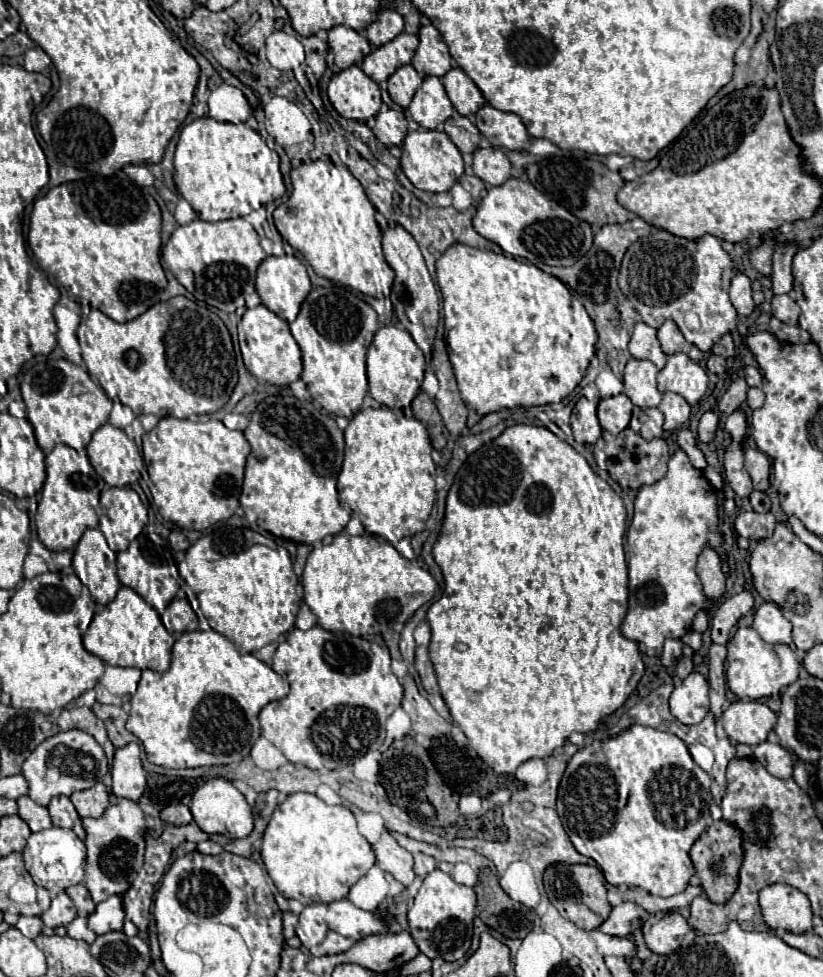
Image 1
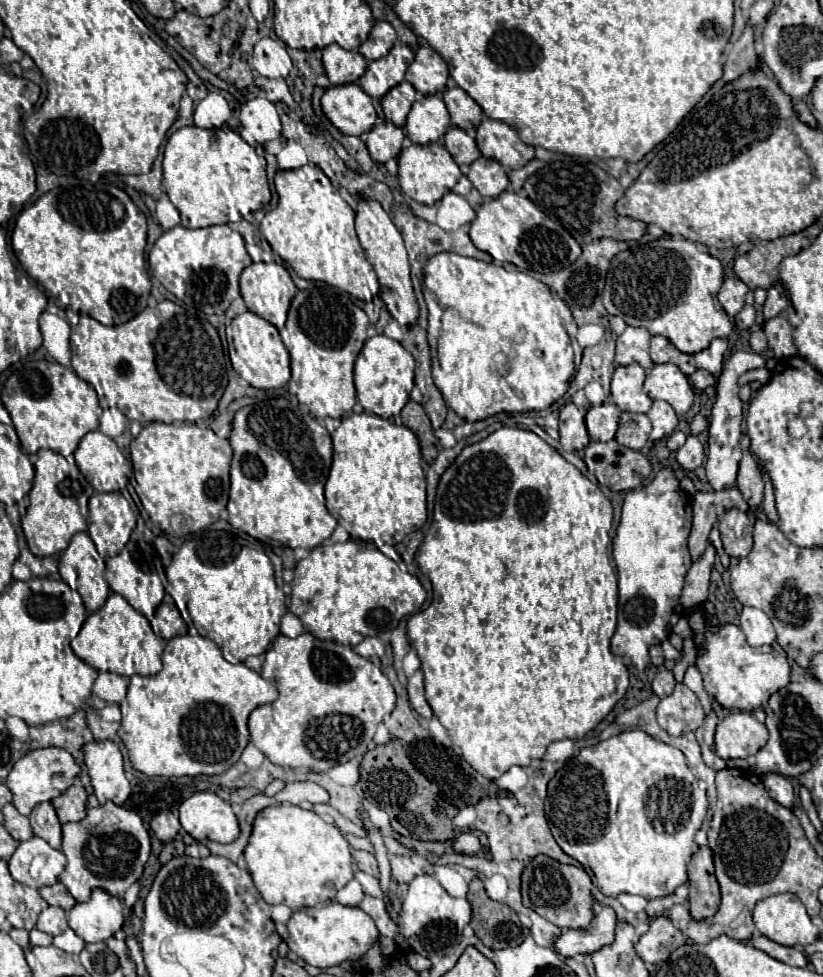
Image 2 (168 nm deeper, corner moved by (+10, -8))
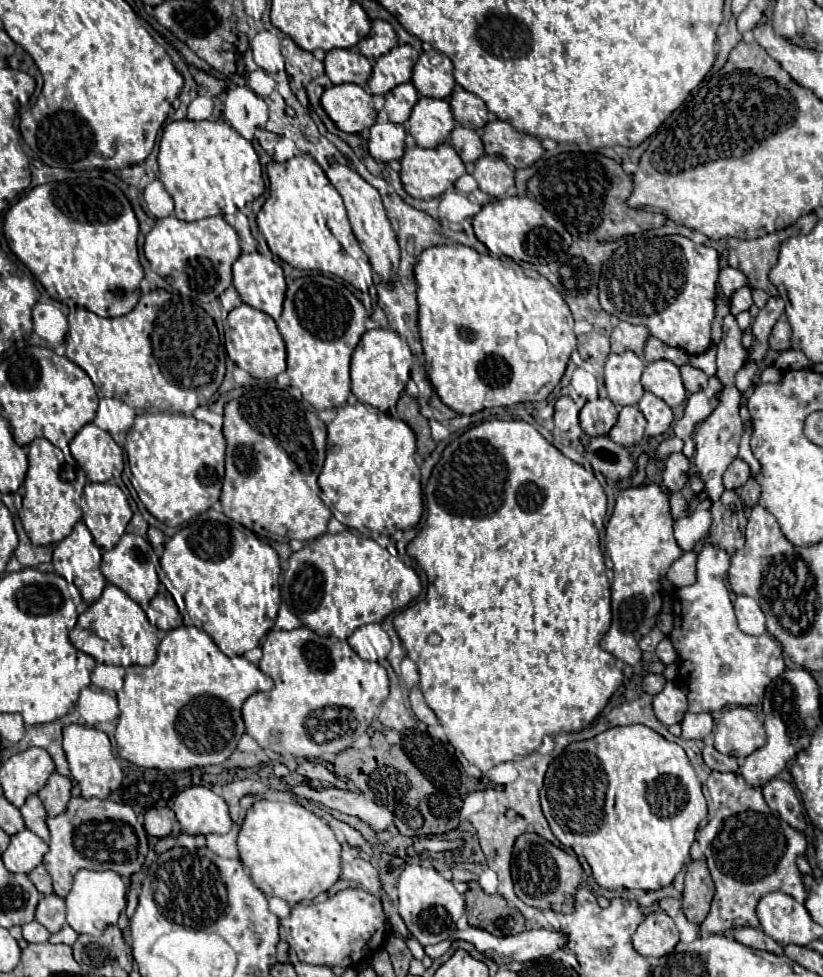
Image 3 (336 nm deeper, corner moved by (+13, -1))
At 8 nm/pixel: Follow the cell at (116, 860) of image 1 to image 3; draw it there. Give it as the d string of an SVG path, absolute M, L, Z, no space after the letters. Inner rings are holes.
M70 799L68 809L56 817L46 819L50 829L50 851L44 855L44 867L52 875L54 893L66 897L72 889L72 877L78 869L116 871L130 877L140 871L148 853L148 835L138 823L132 807L108 799Z

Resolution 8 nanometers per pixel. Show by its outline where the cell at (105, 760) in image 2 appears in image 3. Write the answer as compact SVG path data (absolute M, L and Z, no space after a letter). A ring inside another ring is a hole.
M68 725L62 729L62 749L66 753L66 761L70 765L70 773L82 789L82 797L106 799L112 791L116 791L122 783L122 769L112 755L112 745L106 733L98 729L90 729L84 725Z

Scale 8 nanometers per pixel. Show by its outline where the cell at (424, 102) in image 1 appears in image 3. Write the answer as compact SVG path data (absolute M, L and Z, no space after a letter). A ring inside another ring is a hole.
M420 97L412 115L408 119L410 135L416 139L418 147L432 149L446 141L450 131L454 129L454 117L450 103L444 99L428 99Z

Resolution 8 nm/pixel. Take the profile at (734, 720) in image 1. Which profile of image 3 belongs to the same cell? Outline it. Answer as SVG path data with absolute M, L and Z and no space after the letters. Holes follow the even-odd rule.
M748 707L722 713L714 731L714 747L732 757L748 757L766 743L762 721Z

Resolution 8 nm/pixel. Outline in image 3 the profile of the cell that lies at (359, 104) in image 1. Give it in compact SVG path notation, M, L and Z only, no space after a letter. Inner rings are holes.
M354 83L328 87L322 95L322 107L344 133L360 133L376 121L372 95Z

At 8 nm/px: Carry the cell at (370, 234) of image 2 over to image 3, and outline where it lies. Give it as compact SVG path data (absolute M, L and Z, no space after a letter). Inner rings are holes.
M330 163L330 167L326 169L326 177L330 179L330 183L336 187L336 191L344 199L352 231L354 231L362 251L368 255L372 269L380 275L382 281L396 279L396 271L398 271L398 263L400 263L400 247L396 241L396 233L392 231L390 221L386 217L380 193L372 185L368 185L362 177L358 177L358 173L354 173L350 167L340 165L340 163Z

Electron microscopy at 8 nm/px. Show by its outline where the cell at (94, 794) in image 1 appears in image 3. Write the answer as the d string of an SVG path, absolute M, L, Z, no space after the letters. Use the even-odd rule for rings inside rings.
M52 773L46 785L38 791L38 797L42 799L44 809L50 817L66 811L66 805L70 801L70 789L72 789L72 783L68 777L62 777L60 773Z

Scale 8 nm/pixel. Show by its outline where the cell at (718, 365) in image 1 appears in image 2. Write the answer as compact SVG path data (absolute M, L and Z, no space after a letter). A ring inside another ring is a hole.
M697 370L697 372L693 372L693 374L691 374L691 382L693 382L693 386L699 388L699 390L705 390L705 388L717 384L715 376L713 376L711 372L707 372L707 370Z

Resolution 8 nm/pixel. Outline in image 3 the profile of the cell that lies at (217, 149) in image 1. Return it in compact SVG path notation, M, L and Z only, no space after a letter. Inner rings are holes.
M172 121L164 127L160 139L160 181L174 199L174 215L182 221L198 221L212 215L234 214L264 193L264 179L258 155L250 141L238 135L226 121Z

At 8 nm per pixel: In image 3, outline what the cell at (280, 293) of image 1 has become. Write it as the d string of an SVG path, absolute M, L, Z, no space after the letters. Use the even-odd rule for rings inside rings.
M242 253L232 265L232 283L242 301L278 321L286 293L282 267L260 253Z

